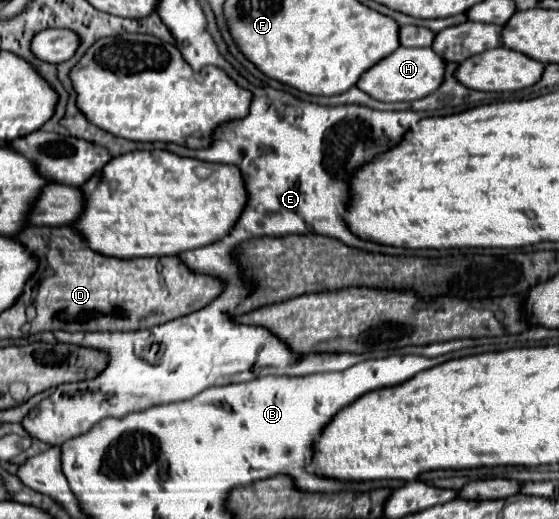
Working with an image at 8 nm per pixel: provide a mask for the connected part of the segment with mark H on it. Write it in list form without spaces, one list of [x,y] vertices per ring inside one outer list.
[[[398,47],[392,55],[376,63],[376,67],[368,69],[368,75],[360,77],[356,85],[378,101],[416,101],[422,99],[424,95],[432,95],[432,91],[436,91],[436,87],[444,83],[444,67],[446,67],[444,59],[440,59],[440,55],[436,55],[430,47],[424,49]]]

